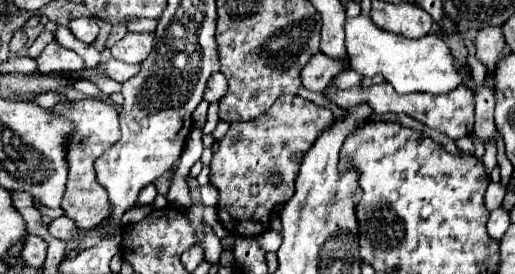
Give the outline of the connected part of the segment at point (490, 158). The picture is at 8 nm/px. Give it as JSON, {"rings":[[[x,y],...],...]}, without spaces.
{"rings":[[[488,139],[488,141],[484,143],[484,149],[486,149],[486,153],[484,153],[484,157],[482,157],[482,163],[484,163],[486,171],[490,173],[492,167],[496,165],[496,145],[494,145],[494,141]]]}

